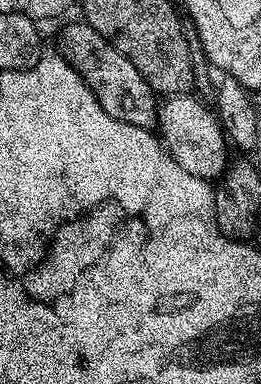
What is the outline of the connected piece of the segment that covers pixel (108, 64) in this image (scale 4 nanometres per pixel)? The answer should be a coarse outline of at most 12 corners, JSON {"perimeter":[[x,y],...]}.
{"perimeter":[[84,20],[60,50],[116,120],[153,127],[156,91]]}

